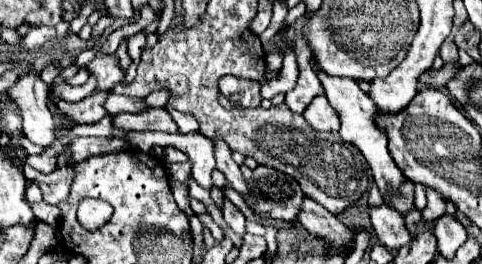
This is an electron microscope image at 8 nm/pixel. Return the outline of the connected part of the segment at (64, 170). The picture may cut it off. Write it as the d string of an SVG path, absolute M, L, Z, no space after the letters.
M66 144L58 156L58 164L50 174L40 174L34 170L32 180L40 186L44 202L58 206L70 196L70 182L74 180L74 160L70 154L70 144Z

